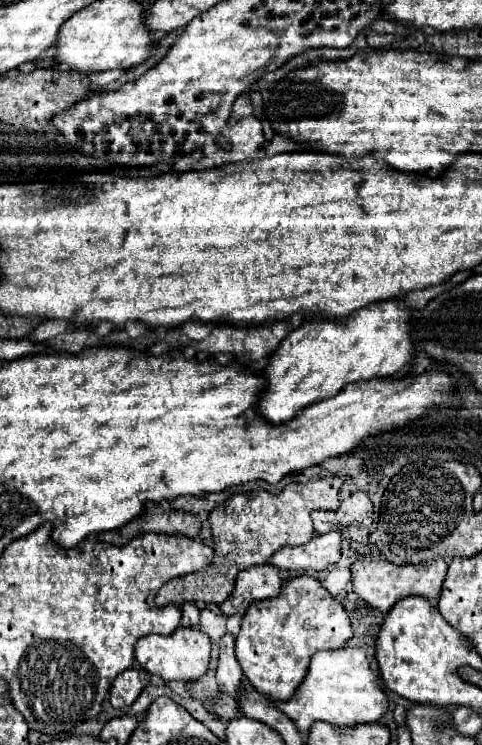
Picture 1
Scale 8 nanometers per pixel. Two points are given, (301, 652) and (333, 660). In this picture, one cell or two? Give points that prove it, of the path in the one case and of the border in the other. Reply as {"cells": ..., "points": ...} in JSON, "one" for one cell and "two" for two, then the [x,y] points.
{"cells":"two","points":[[274,701],[286,702],[293,697],[300,683],[303,682],[303,678],[307,675],[307,668],[311,658],[317,652],[346,648],[350,645]]}

